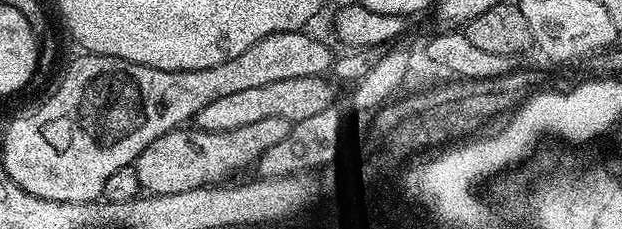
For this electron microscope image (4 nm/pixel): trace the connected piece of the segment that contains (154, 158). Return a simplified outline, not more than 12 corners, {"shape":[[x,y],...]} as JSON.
{"shape":[[281,118],[224,132],[174,128],[141,150],[152,196],[218,185],[277,146]]}

